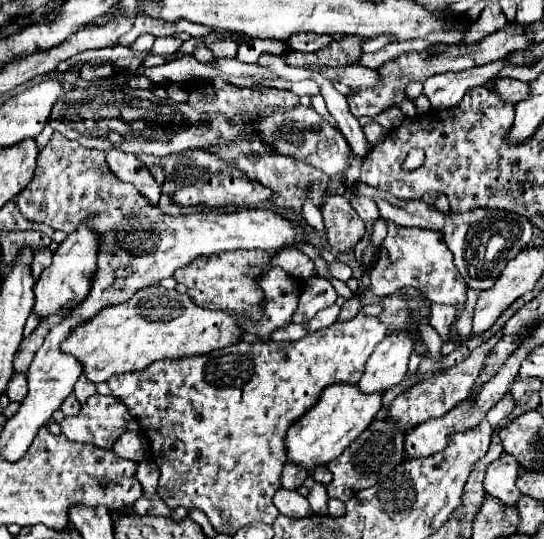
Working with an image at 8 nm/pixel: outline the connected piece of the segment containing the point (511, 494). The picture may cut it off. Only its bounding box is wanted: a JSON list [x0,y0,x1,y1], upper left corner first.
[485,454,521,504]

